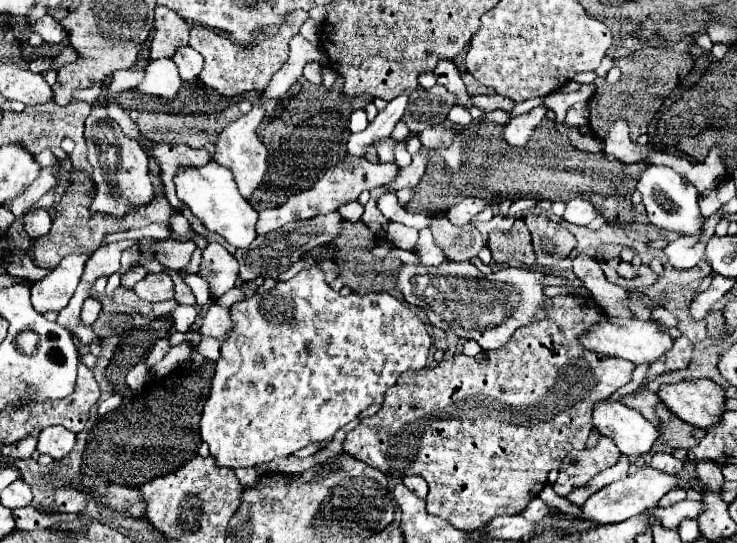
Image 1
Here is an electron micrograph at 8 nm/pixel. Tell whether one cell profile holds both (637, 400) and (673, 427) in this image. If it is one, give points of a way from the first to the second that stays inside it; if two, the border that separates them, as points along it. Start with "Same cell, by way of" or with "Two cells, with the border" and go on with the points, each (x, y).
Two cells, with the border (659, 428), (660, 420), (659, 417), (655, 414), (654, 409), (655, 406), (658, 403), (660, 403)

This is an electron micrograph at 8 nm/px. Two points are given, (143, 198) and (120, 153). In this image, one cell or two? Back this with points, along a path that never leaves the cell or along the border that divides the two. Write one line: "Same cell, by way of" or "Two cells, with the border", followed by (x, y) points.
Same cell, by way of (134, 163)

